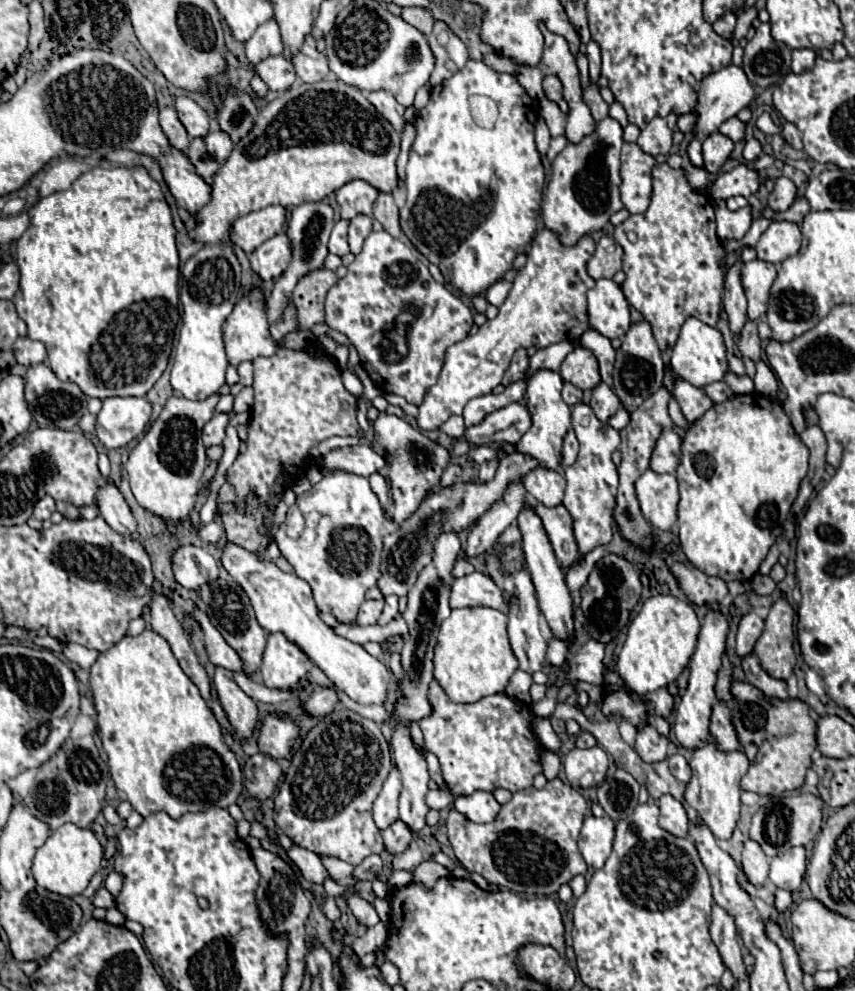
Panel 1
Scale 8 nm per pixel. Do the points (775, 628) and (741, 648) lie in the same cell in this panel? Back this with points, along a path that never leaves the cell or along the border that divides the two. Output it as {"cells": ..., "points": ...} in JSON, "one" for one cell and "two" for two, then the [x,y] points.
{"cells":"two","points":[[753,653],[756,640],[758,640],[759,635],[762,634],[763,627],[765,626],[764,616]]}

